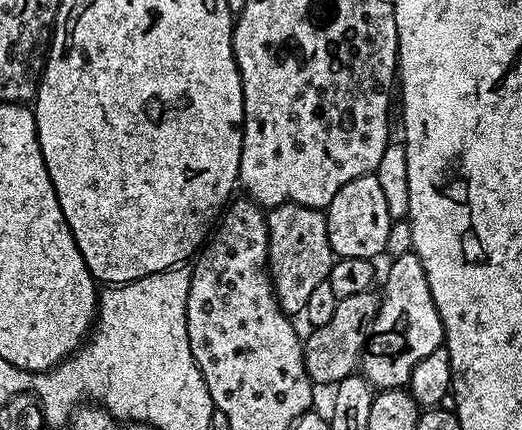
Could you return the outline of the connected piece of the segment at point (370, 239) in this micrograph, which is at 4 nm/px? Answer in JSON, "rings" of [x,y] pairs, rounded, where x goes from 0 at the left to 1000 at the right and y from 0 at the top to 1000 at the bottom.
{"rings":[[[703,402],[686,416],[670,416],[626,481],[628,544],[632,574],[646,600],[701,598],[720,602],[743,574],[743,549],[753,512],[747,491],[739,491],[739,453],[724,426],[718,402]]]}

